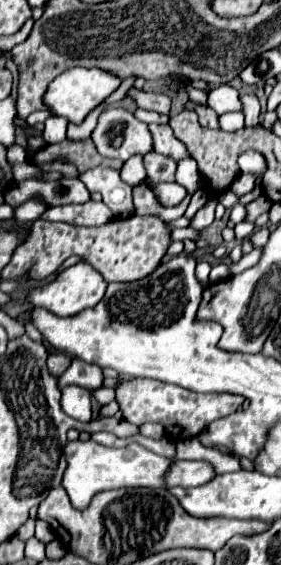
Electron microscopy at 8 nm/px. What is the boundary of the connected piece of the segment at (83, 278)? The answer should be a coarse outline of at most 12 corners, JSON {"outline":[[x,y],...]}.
{"outline":[[89,263],[29,289],[27,301],[59,317],[103,299],[107,285]]}

